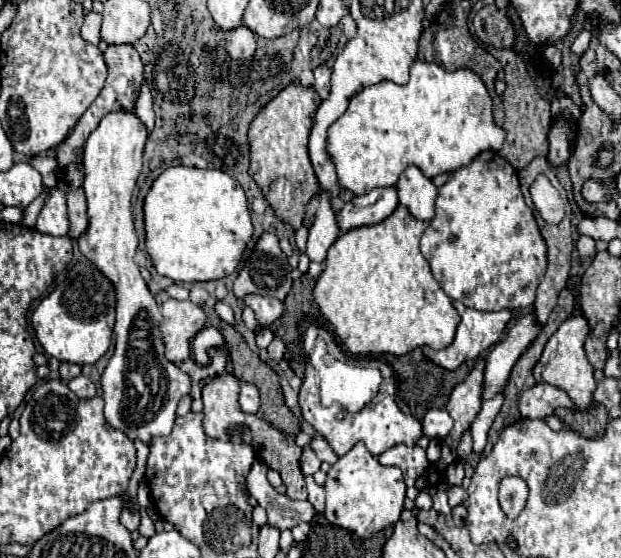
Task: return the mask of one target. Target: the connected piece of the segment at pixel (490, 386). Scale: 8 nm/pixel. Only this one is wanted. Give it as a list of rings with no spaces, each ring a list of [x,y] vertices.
[[[529,312],[509,328],[507,336],[501,342],[493,346],[493,350],[487,356],[487,368],[485,368],[485,390],[483,390],[485,400],[493,398],[497,392],[505,388],[517,358],[523,354],[525,348],[533,344],[539,332],[541,324],[535,318],[535,314]]]

